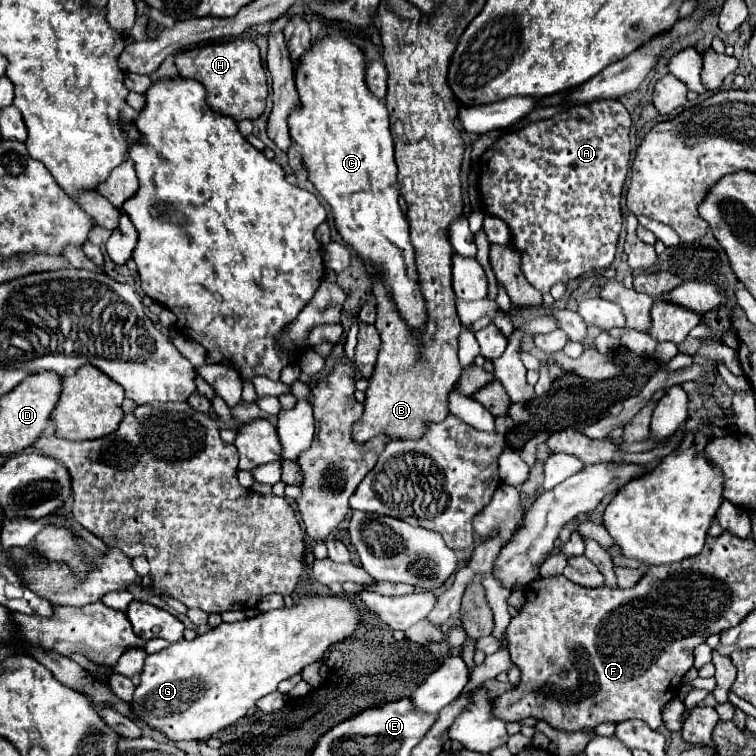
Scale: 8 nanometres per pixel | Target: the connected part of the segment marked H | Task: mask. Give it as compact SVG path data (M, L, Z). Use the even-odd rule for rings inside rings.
M232 38L226 42L214 42L196 46L174 56L174 64L182 78L192 78L204 84L206 88L206 102L208 106L218 112L240 120L256 120L262 116L268 96L266 74L260 60L260 50L252 40Z

